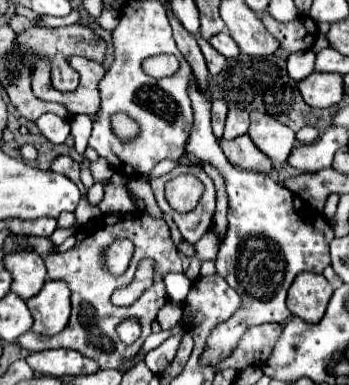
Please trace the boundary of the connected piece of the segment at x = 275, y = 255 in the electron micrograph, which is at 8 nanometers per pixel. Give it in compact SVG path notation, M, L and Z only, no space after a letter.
M191 79L189 97L193 107L193 125L191 137L185 145L185 155L197 157L199 163L215 165L215 169L219 169L225 179L225 189L229 197L229 229L223 245L219 247L215 265L217 273L235 291L239 291L243 299L241 311L237 311L229 321L219 323L207 337L207 345L201 355L201 365L207 367L227 359L237 349L239 339L249 327L263 323L283 323L291 317L291 311L285 305L287 289L291 287L297 273L323 273L323 269L331 265L329 241L333 239L333 229L295 193L281 187L273 175L233 167L223 155L211 131L211 97L197 87L195 79Z

